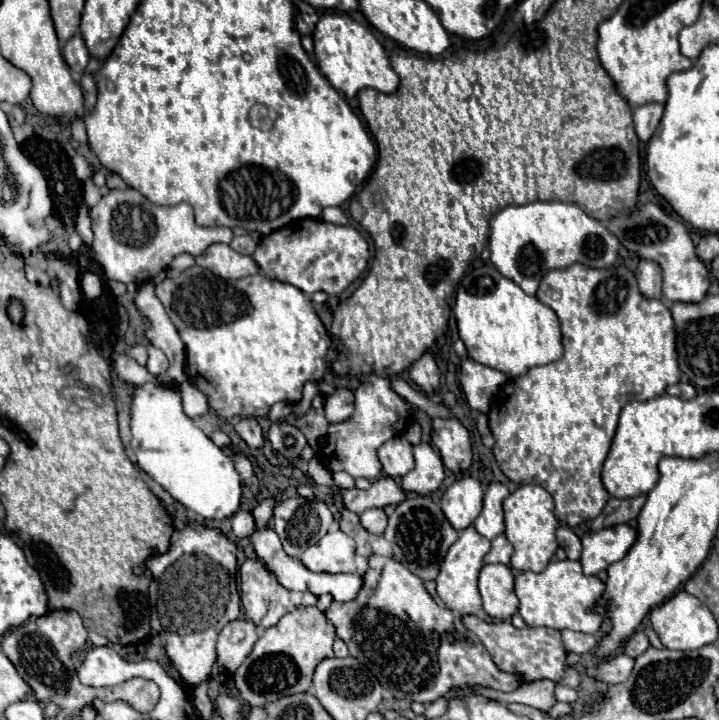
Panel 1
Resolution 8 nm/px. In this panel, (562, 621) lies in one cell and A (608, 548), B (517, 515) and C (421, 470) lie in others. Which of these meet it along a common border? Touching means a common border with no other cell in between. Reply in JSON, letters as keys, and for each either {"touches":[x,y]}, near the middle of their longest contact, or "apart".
{"A":{"touches":[585,573]},"B":{"touches":[535,571]},"C":"apart"}

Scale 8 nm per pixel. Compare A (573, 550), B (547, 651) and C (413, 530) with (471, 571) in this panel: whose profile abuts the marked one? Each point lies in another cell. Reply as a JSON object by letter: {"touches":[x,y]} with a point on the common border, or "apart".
{"A":"apart","B":{"touches":[472,614]},"C":{"touches":[445,555]}}

